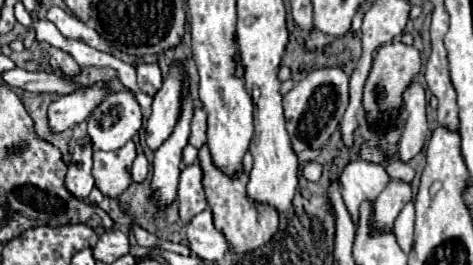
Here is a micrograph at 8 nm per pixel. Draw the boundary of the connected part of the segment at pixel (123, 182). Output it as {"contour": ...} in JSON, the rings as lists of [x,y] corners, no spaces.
{"contour":[[[128,142],[126,146],[114,152],[96,150],[92,168],[96,188],[108,198],[118,198],[132,184],[130,166],[134,158],[136,158],[134,142]]]}

